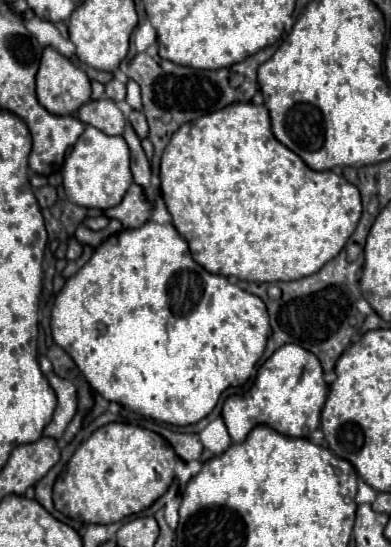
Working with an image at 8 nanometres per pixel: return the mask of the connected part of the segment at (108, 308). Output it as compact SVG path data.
M152 220L104 240L92 258L66 280L52 308L54 342L72 356L102 398L176 426L202 420L226 388L240 386L250 378L264 352L268 332L268 312L258 296L228 282L226 276L204 270L192 260L188 242L172 224Z

